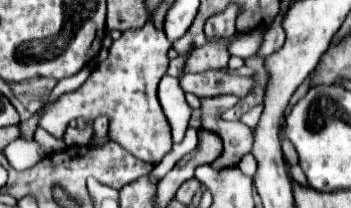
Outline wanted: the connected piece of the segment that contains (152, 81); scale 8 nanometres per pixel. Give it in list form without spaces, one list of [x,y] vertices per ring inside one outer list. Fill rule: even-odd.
[[[152,23],[144,27],[124,31],[110,47],[106,61],[98,63],[88,81],[70,93],[60,95],[54,103],[42,109],[38,127],[46,129],[56,139],[64,139],[64,131],[72,119],[88,117],[96,119],[98,115],[110,117],[110,139],[128,149],[134,157],[148,161],[152,165],[170,153],[172,137],[170,123],[160,107],[157,97],[158,81],[168,69],[168,43],[164,31],[156,29]]]

